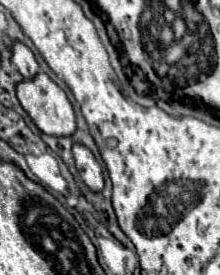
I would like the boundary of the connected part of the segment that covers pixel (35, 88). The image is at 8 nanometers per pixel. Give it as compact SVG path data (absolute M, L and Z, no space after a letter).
M40 71L34 79L18 83L18 99L20 99L22 107L24 107L24 111L30 115L30 119L36 123L36 127L42 133L54 135L54 137L70 137L70 135L74 135L76 117L74 117L72 103L68 101L68 95L46 73Z

